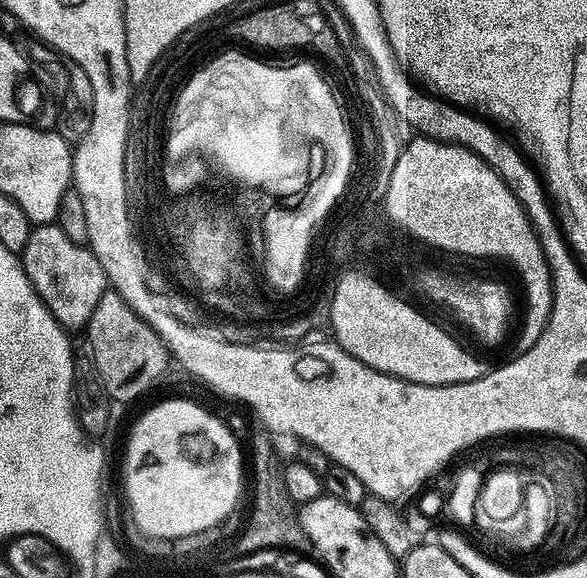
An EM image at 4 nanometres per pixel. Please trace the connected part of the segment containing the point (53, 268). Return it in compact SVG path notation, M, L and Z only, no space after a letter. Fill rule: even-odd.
M57 223L34 225L28 235L28 243L20 254L20 260L32 287L40 295L40 299L48 307L50 314L62 324L62 328L67 331L85 330L86 324L92 319L92 311L96 311L96 303L100 303L100 299L108 291L104 267L100 267L100 259L96 259L94 252L86 245L72 243L72 239L64 235L64 231Z

